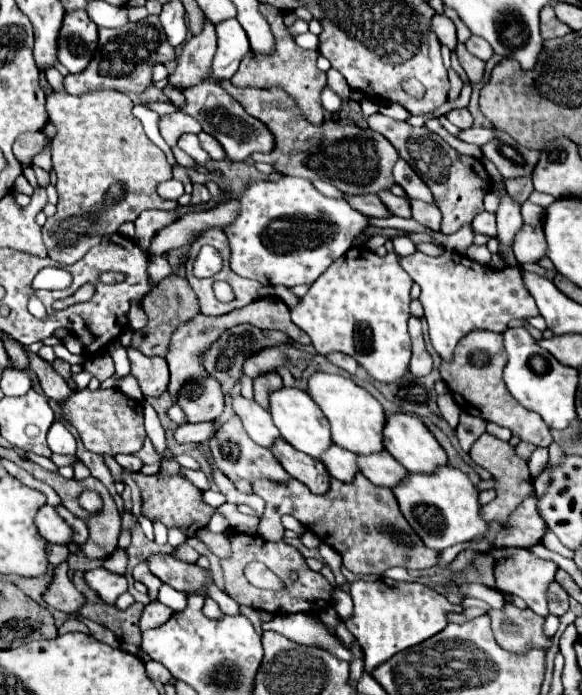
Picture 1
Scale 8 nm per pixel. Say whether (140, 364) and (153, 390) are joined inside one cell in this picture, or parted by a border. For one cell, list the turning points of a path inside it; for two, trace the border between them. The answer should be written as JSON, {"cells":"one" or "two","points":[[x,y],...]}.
{"cells":"one","points":[[147,377]]}

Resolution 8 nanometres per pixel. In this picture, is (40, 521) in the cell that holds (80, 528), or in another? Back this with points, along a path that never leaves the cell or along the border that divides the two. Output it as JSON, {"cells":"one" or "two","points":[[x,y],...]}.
{"cells":"two","points":[[54,507],[58,512],[58,515],[60,515],[60,517],[62,517],[62,519],[64,519],[73,530],[71,542]]}

